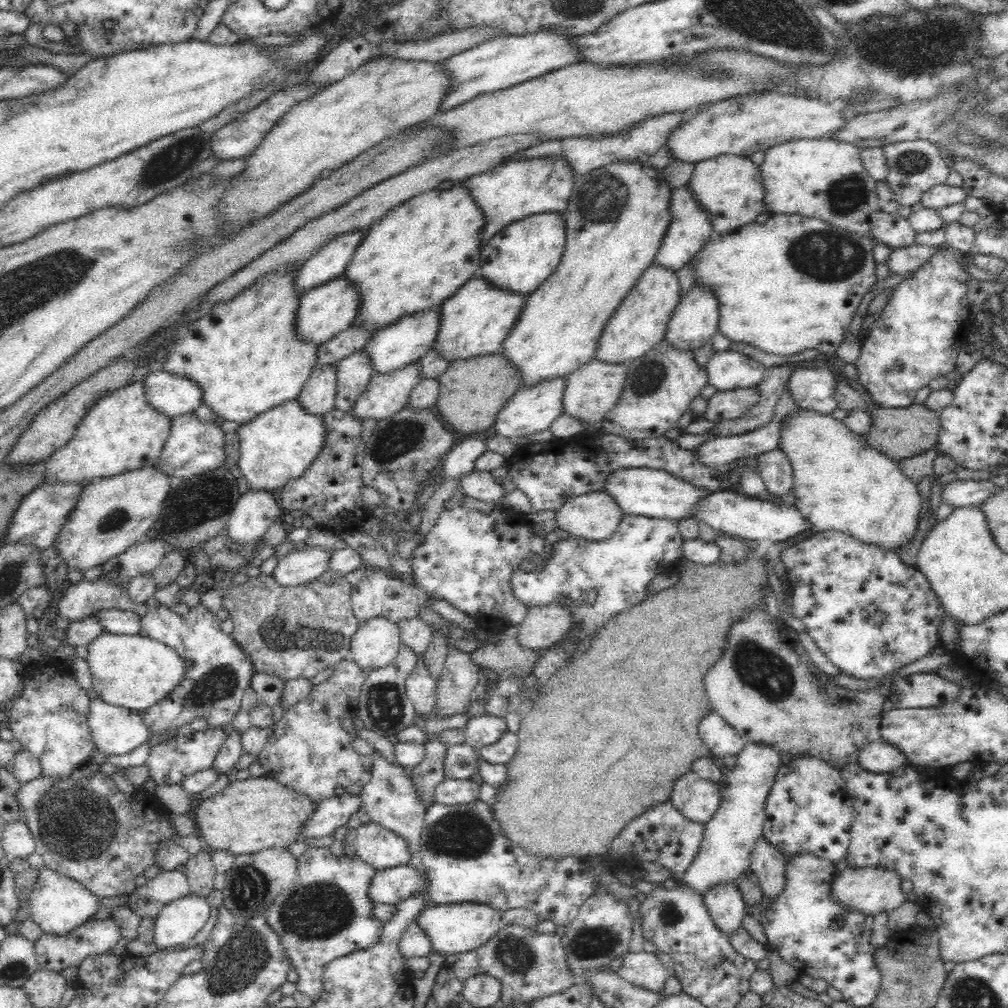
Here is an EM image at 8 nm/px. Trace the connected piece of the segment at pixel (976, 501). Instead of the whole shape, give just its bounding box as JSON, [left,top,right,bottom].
[941,480,999,508]

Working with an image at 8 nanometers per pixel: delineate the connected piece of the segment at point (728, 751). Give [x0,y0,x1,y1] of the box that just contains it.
[698,710,745,761]

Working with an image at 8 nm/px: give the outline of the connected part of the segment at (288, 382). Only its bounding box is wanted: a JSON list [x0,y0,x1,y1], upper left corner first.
[157,265,317,425]

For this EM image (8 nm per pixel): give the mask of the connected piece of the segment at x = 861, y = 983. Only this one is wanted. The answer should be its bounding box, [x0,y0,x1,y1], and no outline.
[762,855,882,1007]

